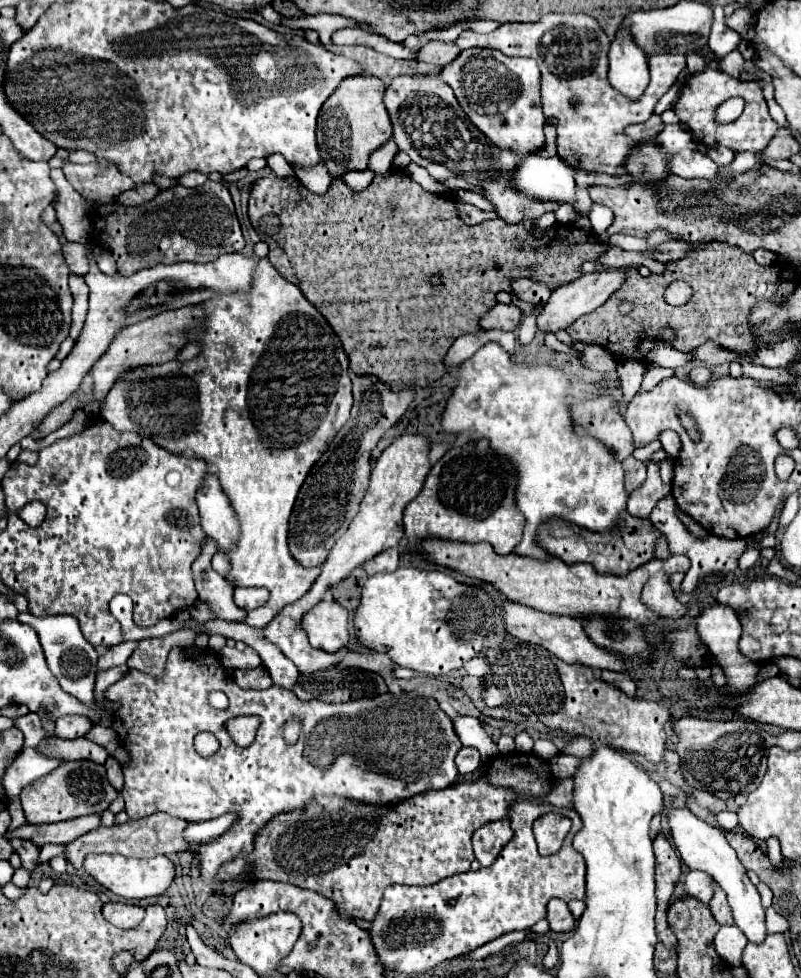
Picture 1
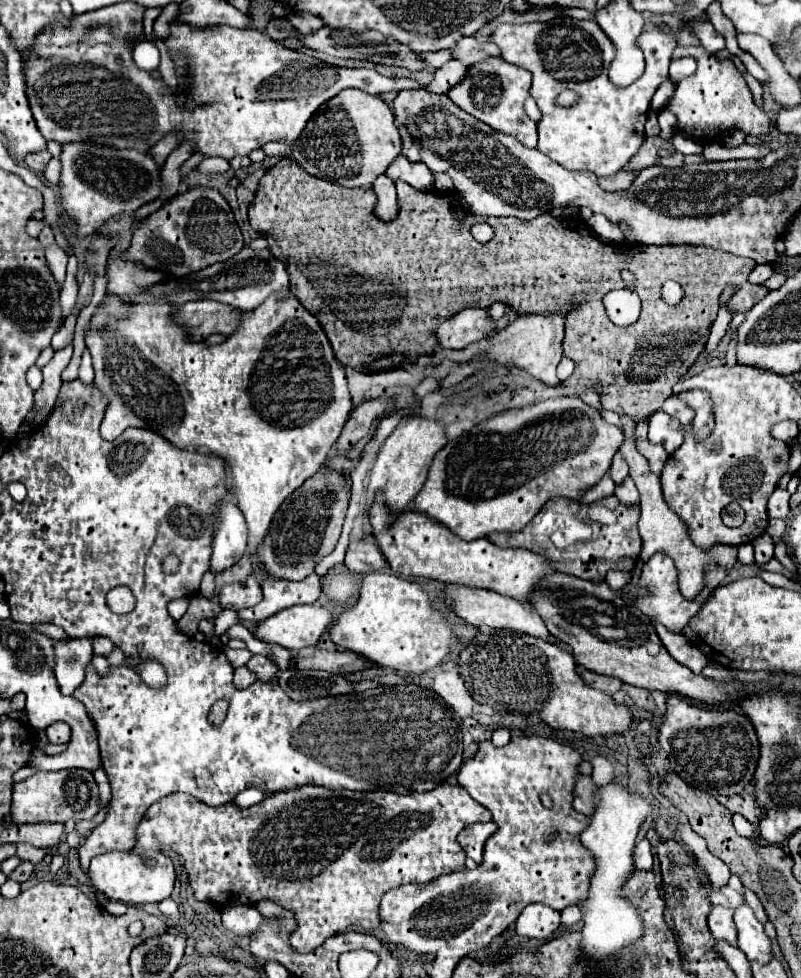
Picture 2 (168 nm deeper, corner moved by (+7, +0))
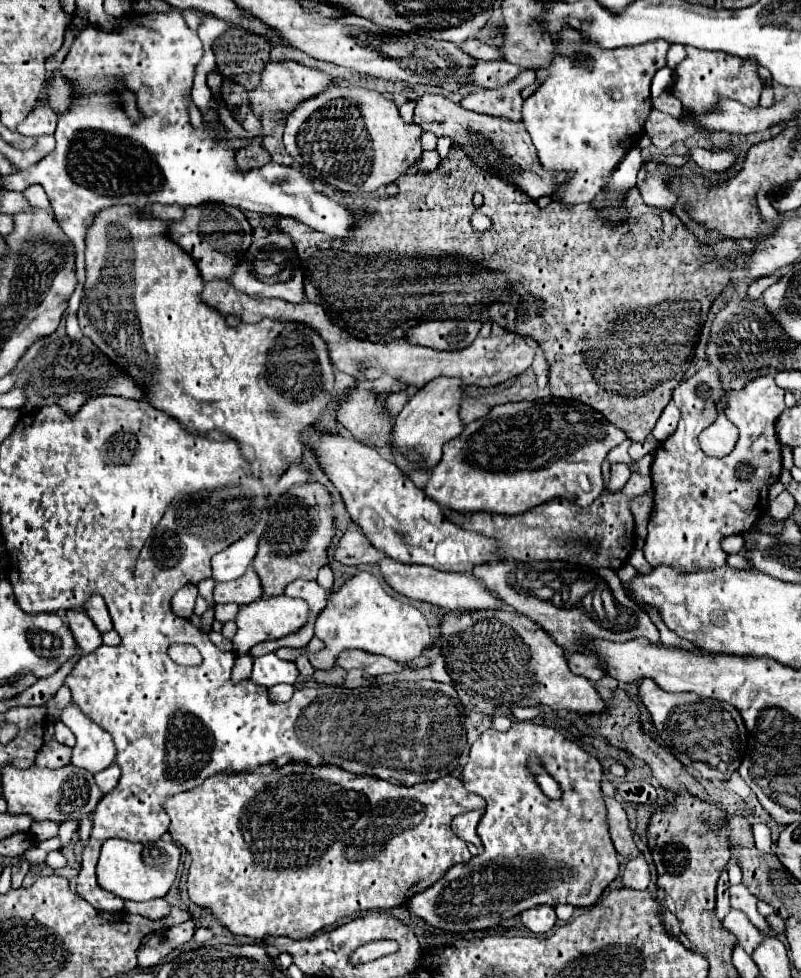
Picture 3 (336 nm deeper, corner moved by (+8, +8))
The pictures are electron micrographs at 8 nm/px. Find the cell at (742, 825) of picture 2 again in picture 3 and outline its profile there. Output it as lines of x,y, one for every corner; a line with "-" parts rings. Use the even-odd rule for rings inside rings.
755,823
753,827
753,835
755,835
755,845
761,849
761,851
765,851
765,853
769,853
769,851
773,851
773,841
771,841
771,831
769,831
769,827
767,825
763,825
763,823

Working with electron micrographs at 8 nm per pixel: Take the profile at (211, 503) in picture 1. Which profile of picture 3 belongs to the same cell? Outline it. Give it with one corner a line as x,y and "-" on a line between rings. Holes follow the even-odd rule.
255,531
245,533
241,541
235,541
221,553
211,559
213,565
213,579
215,581
233,581
245,573
257,553
259,535

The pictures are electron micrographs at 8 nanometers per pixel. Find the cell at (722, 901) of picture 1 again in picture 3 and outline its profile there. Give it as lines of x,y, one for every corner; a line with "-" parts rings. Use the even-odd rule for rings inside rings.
731,909
727,913
727,917
721,921
721,925
733,933
737,937
737,943
751,955
753,949
761,943
761,933
755,929
755,925
749,921
749,917
745,917
745,913
741,913
739,909

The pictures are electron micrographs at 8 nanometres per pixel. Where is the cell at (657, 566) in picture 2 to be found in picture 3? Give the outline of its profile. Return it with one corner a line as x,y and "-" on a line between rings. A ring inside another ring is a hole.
705,365
677,385
673,401
681,409
681,421
677,431
661,443
651,465
655,505
643,547
649,565
667,565
683,573
727,565
728,555
721,549
721,539
747,533
761,521
769,503
767,491
783,469
781,443
775,433
775,423
785,411
783,393
771,373
751,379
743,389
725,389
715,365
-
697,383
711,387
709,401
695,395
-
721,401
725,401
723,413
739,429
739,439
729,455
717,459
701,451
697,437
717,419
719,407
715,403

